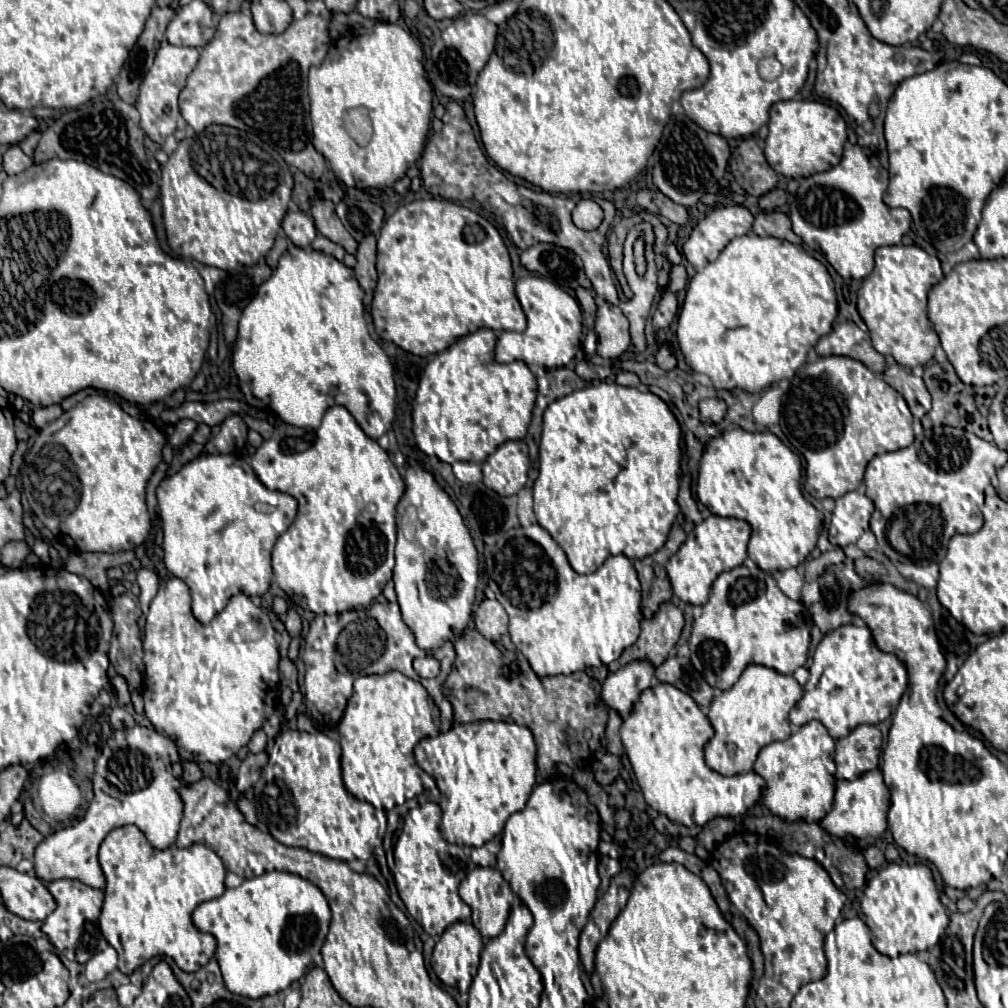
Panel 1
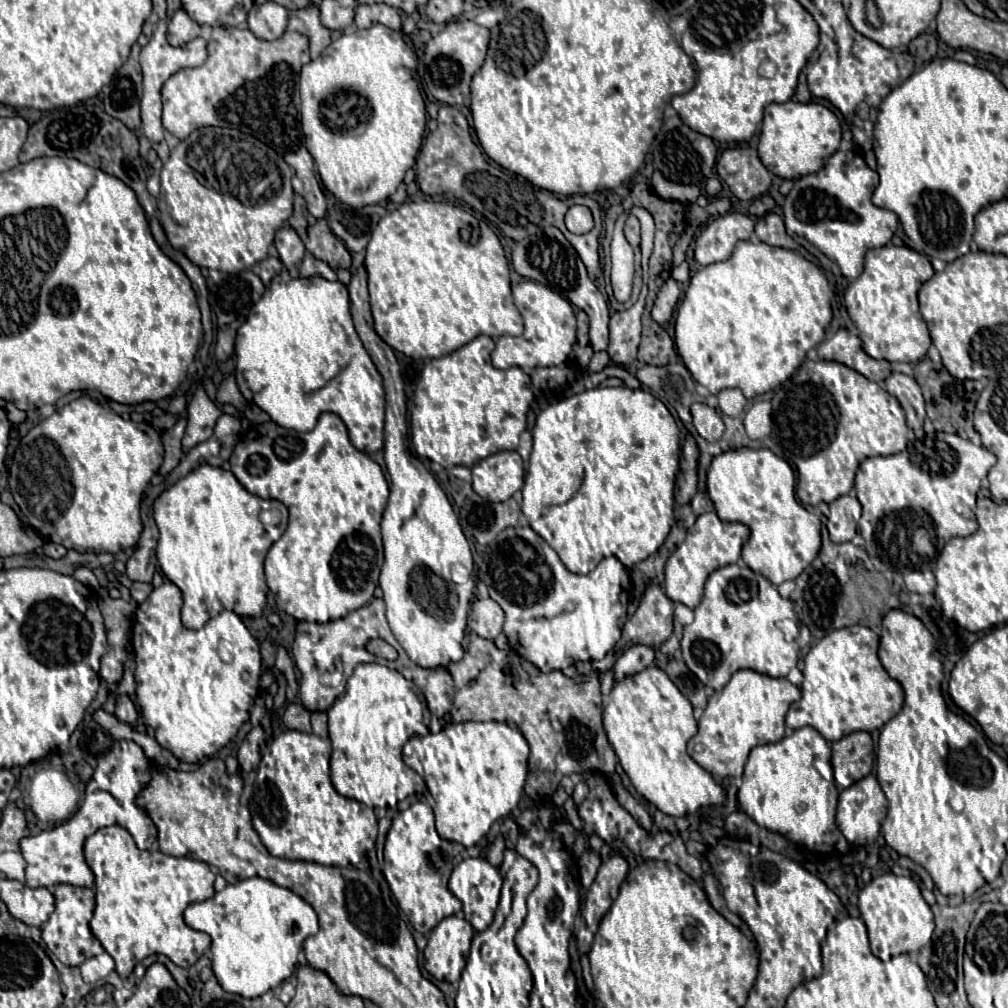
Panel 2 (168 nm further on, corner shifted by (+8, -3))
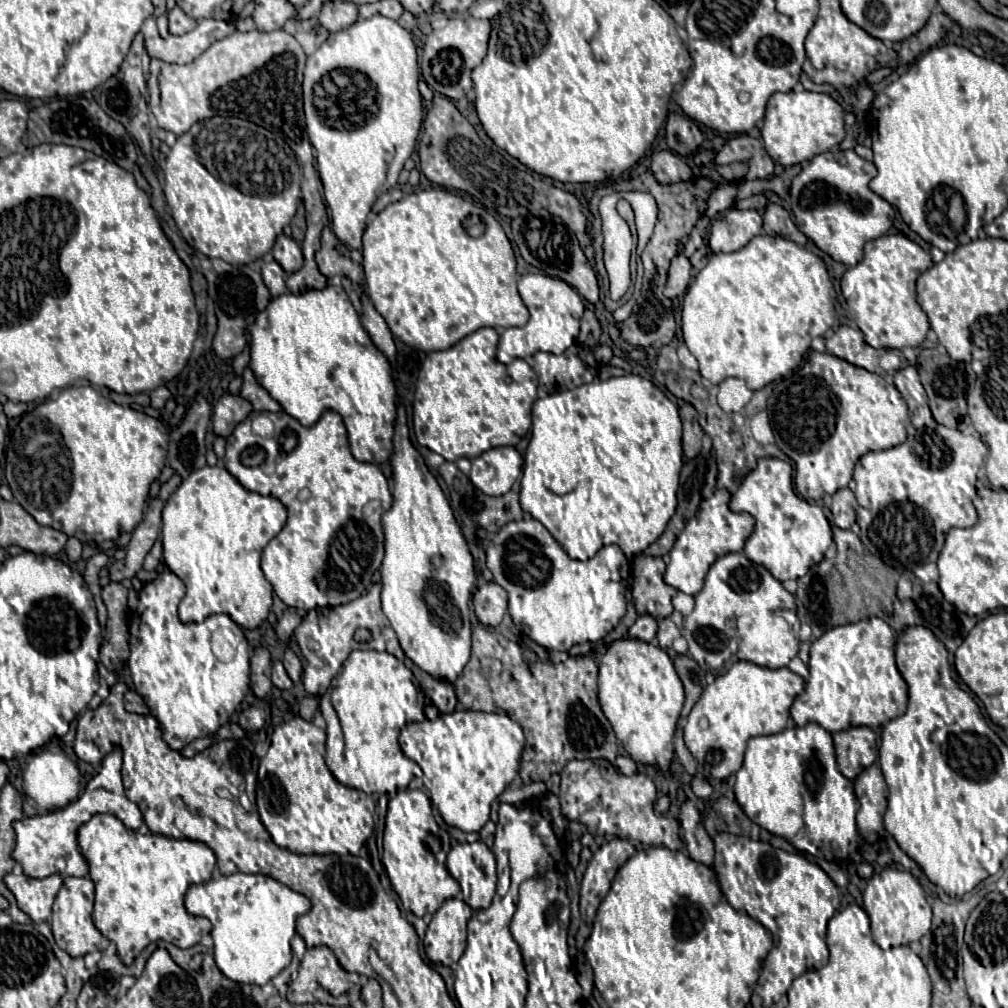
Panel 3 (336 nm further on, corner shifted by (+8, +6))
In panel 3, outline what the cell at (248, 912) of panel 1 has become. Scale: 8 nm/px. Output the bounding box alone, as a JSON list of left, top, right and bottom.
[185,872,309,984]

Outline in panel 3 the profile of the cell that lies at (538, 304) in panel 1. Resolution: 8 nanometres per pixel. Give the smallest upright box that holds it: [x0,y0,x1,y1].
[497,273,583,364]

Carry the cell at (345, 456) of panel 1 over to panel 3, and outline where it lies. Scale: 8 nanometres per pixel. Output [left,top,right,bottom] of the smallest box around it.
[223,410,391,610]

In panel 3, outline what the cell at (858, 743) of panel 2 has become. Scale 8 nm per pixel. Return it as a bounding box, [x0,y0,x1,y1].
[833,726,877,780]

